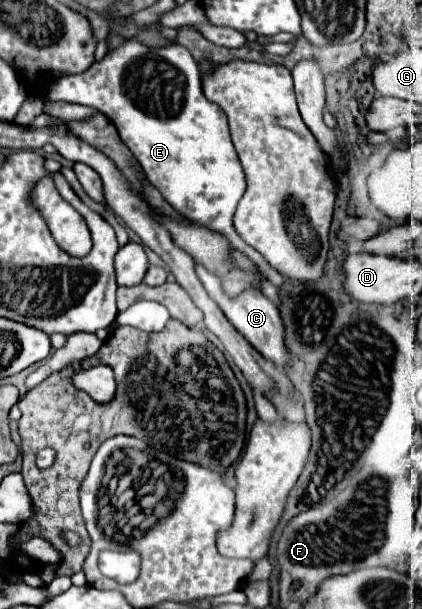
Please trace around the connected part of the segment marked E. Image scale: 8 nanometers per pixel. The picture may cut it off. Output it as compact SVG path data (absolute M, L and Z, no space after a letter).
M125 41L115 51L107 53L101 61L93 63L87 71L59 79L55 85L51 85L47 99L89 105L101 111L105 117L109 117L111 123L117 127L121 141L127 145L127 149L143 167L147 179L183 217L203 227L209 227L211 231L221 233L225 239L229 239L229 243L235 249L241 249L245 255L249 255L249 259L257 263L259 269L275 287L283 285L283 276L266 262L265 257L259 255L259 251L253 251L253 247L249 247L233 227L235 207L245 193L245 175L237 159L235 147L231 143L227 115L223 113L221 107L205 99L199 67L185 47L175 43L169 49L153 51L141 43Z

